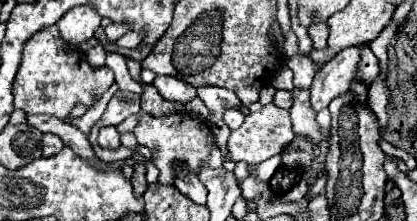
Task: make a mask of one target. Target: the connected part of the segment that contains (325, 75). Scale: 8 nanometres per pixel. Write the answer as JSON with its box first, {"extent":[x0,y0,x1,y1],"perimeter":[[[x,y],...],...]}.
{"extent":[310,46,360,112],"perimeter":[[[350,46],[340,50],[332,60],[324,64],[314,76],[310,86],[310,102],[318,112],[326,108],[332,98],[350,90],[352,80],[356,78],[356,68],[360,62],[360,46]]]}

